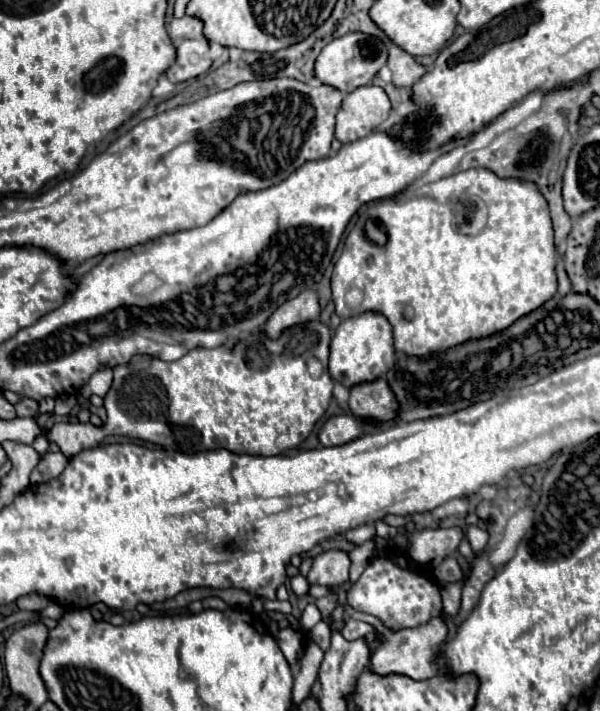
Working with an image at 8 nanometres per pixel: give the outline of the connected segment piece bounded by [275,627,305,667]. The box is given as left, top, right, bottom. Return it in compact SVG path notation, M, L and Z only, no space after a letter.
M287 627L287 629L281 629L281 631L279 631L279 635L277 635L275 639L277 639L277 643L279 643L279 647L281 647L283 655L287 657L289 665L291 665L291 667L295 667L295 661L297 661L299 653L303 651L305 637L303 637L301 633L293 631L291 627Z

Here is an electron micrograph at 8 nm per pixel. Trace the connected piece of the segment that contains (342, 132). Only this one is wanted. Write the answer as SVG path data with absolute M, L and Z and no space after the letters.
M365 85L355 89L343 99L341 111L337 113L335 137L341 143L357 141L373 133L391 113L387 93L377 85Z

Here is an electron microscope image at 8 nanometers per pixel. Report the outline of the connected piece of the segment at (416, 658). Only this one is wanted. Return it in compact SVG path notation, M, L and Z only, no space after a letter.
M343 605L345 607L345 615L351 617L351 619L359 619L359 621L365 621L369 625L375 625L385 641L379 643L379 647L375 649L375 653L371 655L369 659L369 665L367 669L375 675L405 675L409 679L415 679L415 681L425 681L425 679L431 679L437 675L435 667L431 667L431 659L435 659L435 651L439 651L441 643L445 641L447 637L447 625L445 625L445 619L443 617L437 617L437 619L431 619L431 623L427 625L419 625L419 627L413 627L413 629L403 629L403 631L391 631L387 627L383 627L375 617L371 615L365 615L365 613L359 613L355 611L351 605Z

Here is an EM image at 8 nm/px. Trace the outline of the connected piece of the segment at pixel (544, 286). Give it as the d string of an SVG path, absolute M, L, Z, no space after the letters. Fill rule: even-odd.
M469 169L435 183L427 183L405 197L375 201L359 215L345 239L343 253L333 269L331 291L335 311L341 317L351 317L361 311L383 313L393 325L395 349L407 355L427 357L435 351L443 351L443 347L491 335L491 331L509 327L519 319L519 315L541 307L557 293L553 223L547 201L535 183L515 177L499 179L487 169ZM461 193L479 195L487 203L489 219L485 229L477 235L461 235L451 227L451 209ZM353 287L363 291L363 301L357 311L349 311L345 303L345 293Z

